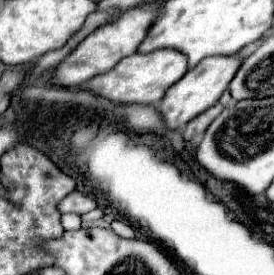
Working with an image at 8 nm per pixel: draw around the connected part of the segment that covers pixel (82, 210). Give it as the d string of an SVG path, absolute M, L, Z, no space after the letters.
M74 190L74 192L70 192L60 204L58 204L58 210L60 210L60 214L66 214L66 212L74 212L74 214L86 214L86 212L90 212L90 210L94 210L96 208L96 202L92 200L92 198L88 198L88 196L84 196L82 192L78 192L78 190Z

